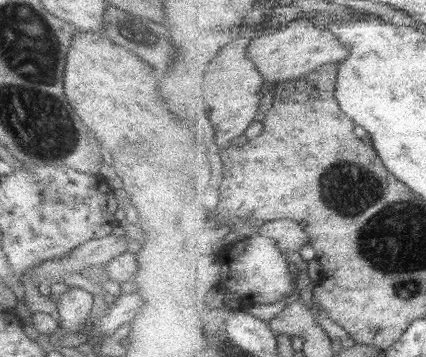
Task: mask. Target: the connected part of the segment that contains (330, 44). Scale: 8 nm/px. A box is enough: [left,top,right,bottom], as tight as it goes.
[246,17,350,84]

